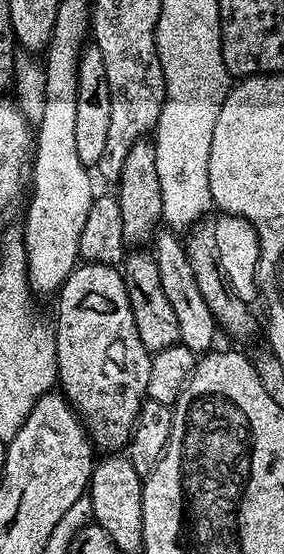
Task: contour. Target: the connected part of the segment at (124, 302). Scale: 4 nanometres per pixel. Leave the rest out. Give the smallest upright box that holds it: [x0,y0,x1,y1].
[56,261,152,451]

